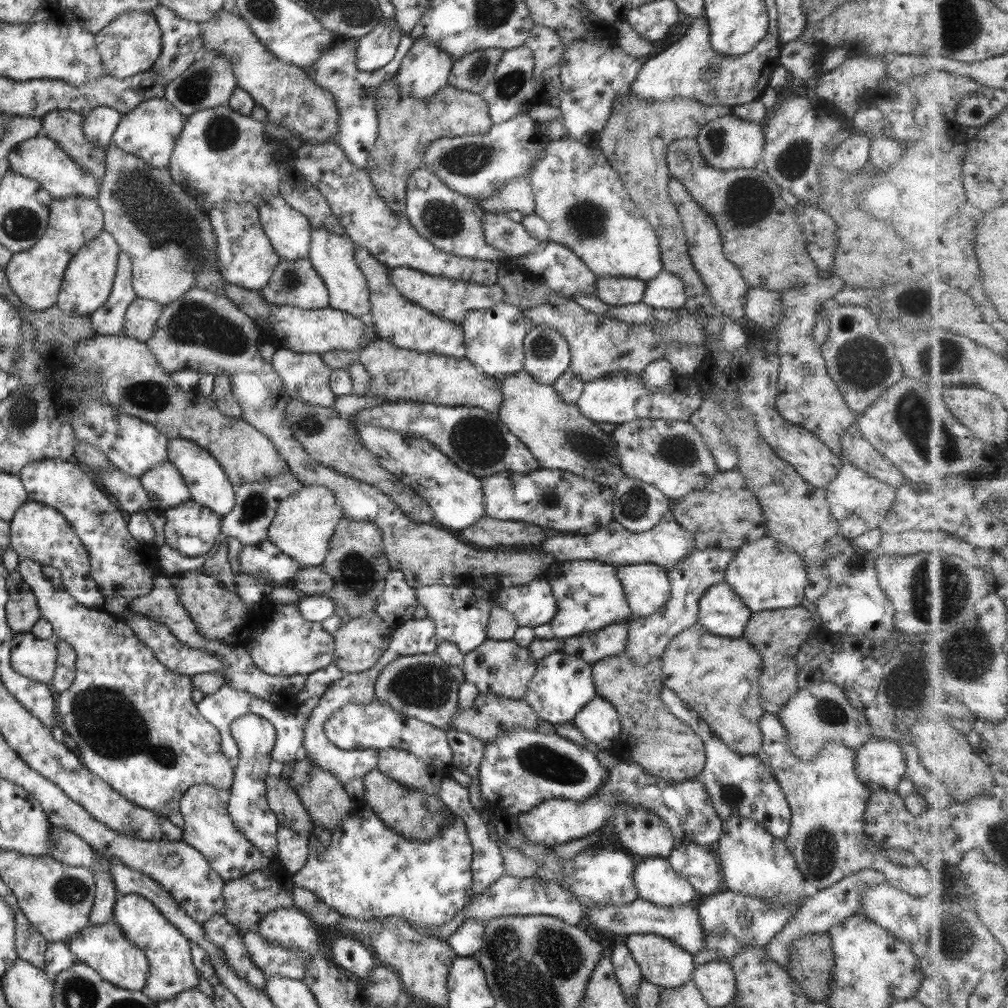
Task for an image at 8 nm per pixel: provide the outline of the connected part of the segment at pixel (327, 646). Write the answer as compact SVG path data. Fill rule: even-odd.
M276 604L272 617L265 626L260 627L257 636L252 636L245 648L249 650L254 664L270 676L308 675L330 666L334 658L335 638L326 632L320 622L306 620L297 604Z

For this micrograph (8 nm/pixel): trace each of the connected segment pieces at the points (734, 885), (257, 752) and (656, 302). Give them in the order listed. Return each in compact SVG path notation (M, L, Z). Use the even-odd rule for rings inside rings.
M740 817L722 823L722 836L716 856L721 866L726 891L737 892L744 896L757 896L769 904L789 906L807 897L804 891L804 875L797 867L782 839L774 836L754 820Z
M244 714L231 724L231 733L239 748L238 764L234 770L234 783L227 797L228 815L240 835L254 845L266 858L275 861L278 857L278 818L270 811L266 799L266 776L277 732L274 725L257 714Z
M662 269L658 276L645 281L645 285L642 303L647 306L668 311L677 311L685 306L685 284L674 273Z

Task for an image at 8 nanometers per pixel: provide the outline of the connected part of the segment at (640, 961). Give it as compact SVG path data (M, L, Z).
M631 934L627 935L625 945L635 963L641 968L643 978L660 988L680 988L689 982L695 971L693 955L686 952L679 944L662 936Z

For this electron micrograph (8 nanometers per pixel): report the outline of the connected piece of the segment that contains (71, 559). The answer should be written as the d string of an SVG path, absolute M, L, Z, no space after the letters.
M38 501L24 504L9 522L10 544L20 557L58 568L65 588L82 606L103 609L105 596L90 575L90 559L86 547L71 529L67 520L55 508Z

